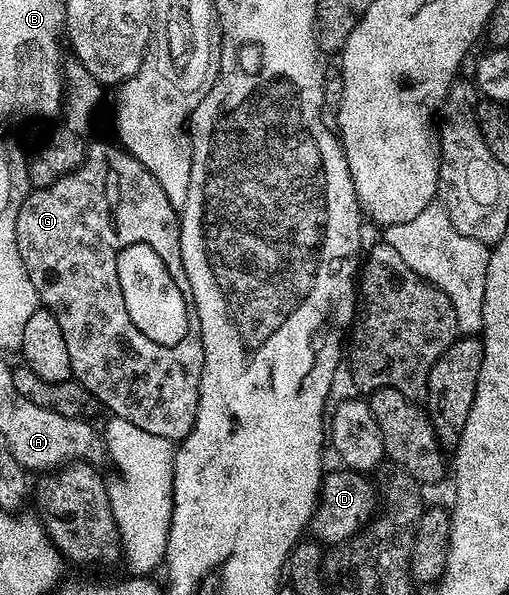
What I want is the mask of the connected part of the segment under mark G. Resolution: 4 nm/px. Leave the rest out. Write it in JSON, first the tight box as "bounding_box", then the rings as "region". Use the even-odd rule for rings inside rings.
{"bounding_box":[16,142,204,440],"region":[[[96,142],[87,147],[84,163],[80,165],[74,172],[70,172],[66,176],[62,176],[62,180],[58,180],[54,184],[50,184],[41,190],[33,189],[28,195],[28,199],[22,204],[22,208],[18,212],[18,220],[16,221],[16,239],[18,240],[18,256],[22,256],[22,264],[26,268],[26,276],[30,276],[30,284],[34,284],[34,292],[38,299],[39,305],[45,310],[49,310],[54,318],[58,320],[58,325],[62,330],[62,337],[66,340],[66,349],[70,356],[70,368],[72,369],[71,377],[80,385],[88,389],[89,395],[93,399],[96,398],[109,411],[109,415],[121,418],[122,420],[130,420],[130,424],[138,424],[138,428],[142,428],[142,432],[150,432],[154,436],[162,436],[169,440],[183,440],[185,436],[194,428],[194,420],[196,419],[196,409],[198,408],[198,400],[200,399],[200,381],[202,380],[202,368],[204,367],[204,353],[202,352],[202,332],[200,325],[188,326],[184,328],[184,334],[180,338],[180,342],[174,344],[166,344],[166,342],[158,342],[152,338],[152,342],[148,340],[148,334],[136,324],[136,320],[132,318],[130,310],[128,310],[128,302],[124,296],[122,288],[122,275],[118,270],[120,264],[120,252],[126,250],[130,246],[138,244],[138,246],[146,246],[148,250],[152,250],[156,256],[160,256],[162,252],[170,252],[174,248],[180,248],[180,240],[160,240],[160,238],[180,238],[180,236],[158,236],[154,232],[150,232],[150,238],[143,238],[140,242],[140,232],[138,228],[132,224],[132,230],[126,226],[126,236],[120,236],[120,240],[116,240],[110,222],[108,222],[108,202],[106,202],[106,190],[104,184],[108,184],[110,174],[120,174],[120,178],[134,182],[140,188],[140,196],[144,198],[144,204],[164,204],[166,200],[166,192],[162,192],[162,184],[158,184],[158,180],[154,180],[154,176],[144,167],[141,162],[128,153],[127,150],[119,145],[111,146],[108,142]]]}

